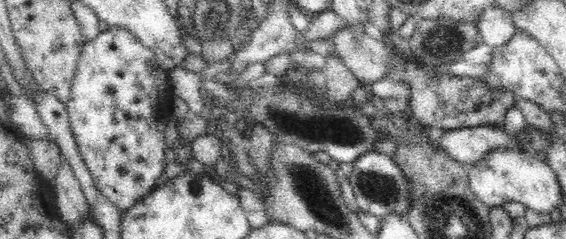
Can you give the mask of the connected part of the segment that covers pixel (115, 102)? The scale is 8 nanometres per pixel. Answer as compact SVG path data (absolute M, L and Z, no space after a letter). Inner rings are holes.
M110 26L107 31L100 32L99 35L90 42L86 42L83 46L82 54L78 58L77 68L75 69L75 77L71 86L71 96L66 102L67 112L69 115L69 122L71 123L71 132L75 137L75 141L87 168L90 170L92 181L95 183L95 188L98 189L106 199L110 200L110 203L114 204L120 212L128 212L129 209L139 202L142 198L146 197L157 187L157 182L164 173L164 167L166 167L164 150L167 148L164 140L164 129L172 122L171 117L171 102L173 100L171 82L168 80L168 74L165 70L162 70L158 65L158 60L154 56L154 52L149 48L146 48L142 43L134 36L134 33L121 28L115 28Z

